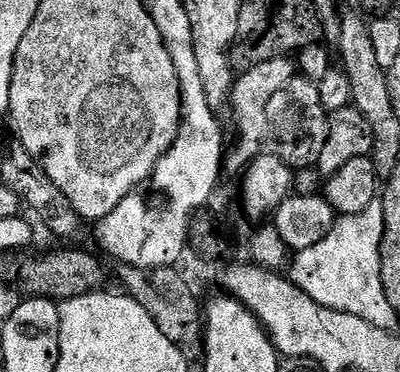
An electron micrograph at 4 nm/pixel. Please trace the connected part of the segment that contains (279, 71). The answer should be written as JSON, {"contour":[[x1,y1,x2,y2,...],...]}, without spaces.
{"contour":[[273,57,273,61,265,61,262,65,253,65,253,69,242,72,236,78,231,87,231,98,229,100,229,112,235,118,235,131,239,134,239,140,235,148,228,150,225,155,225,167,229,172,242,172,256,157,264,150,268,142,267,130,269,129,269,101,273,101,276,93,281,93,289,81,297,77,297,63,291,57]]}

